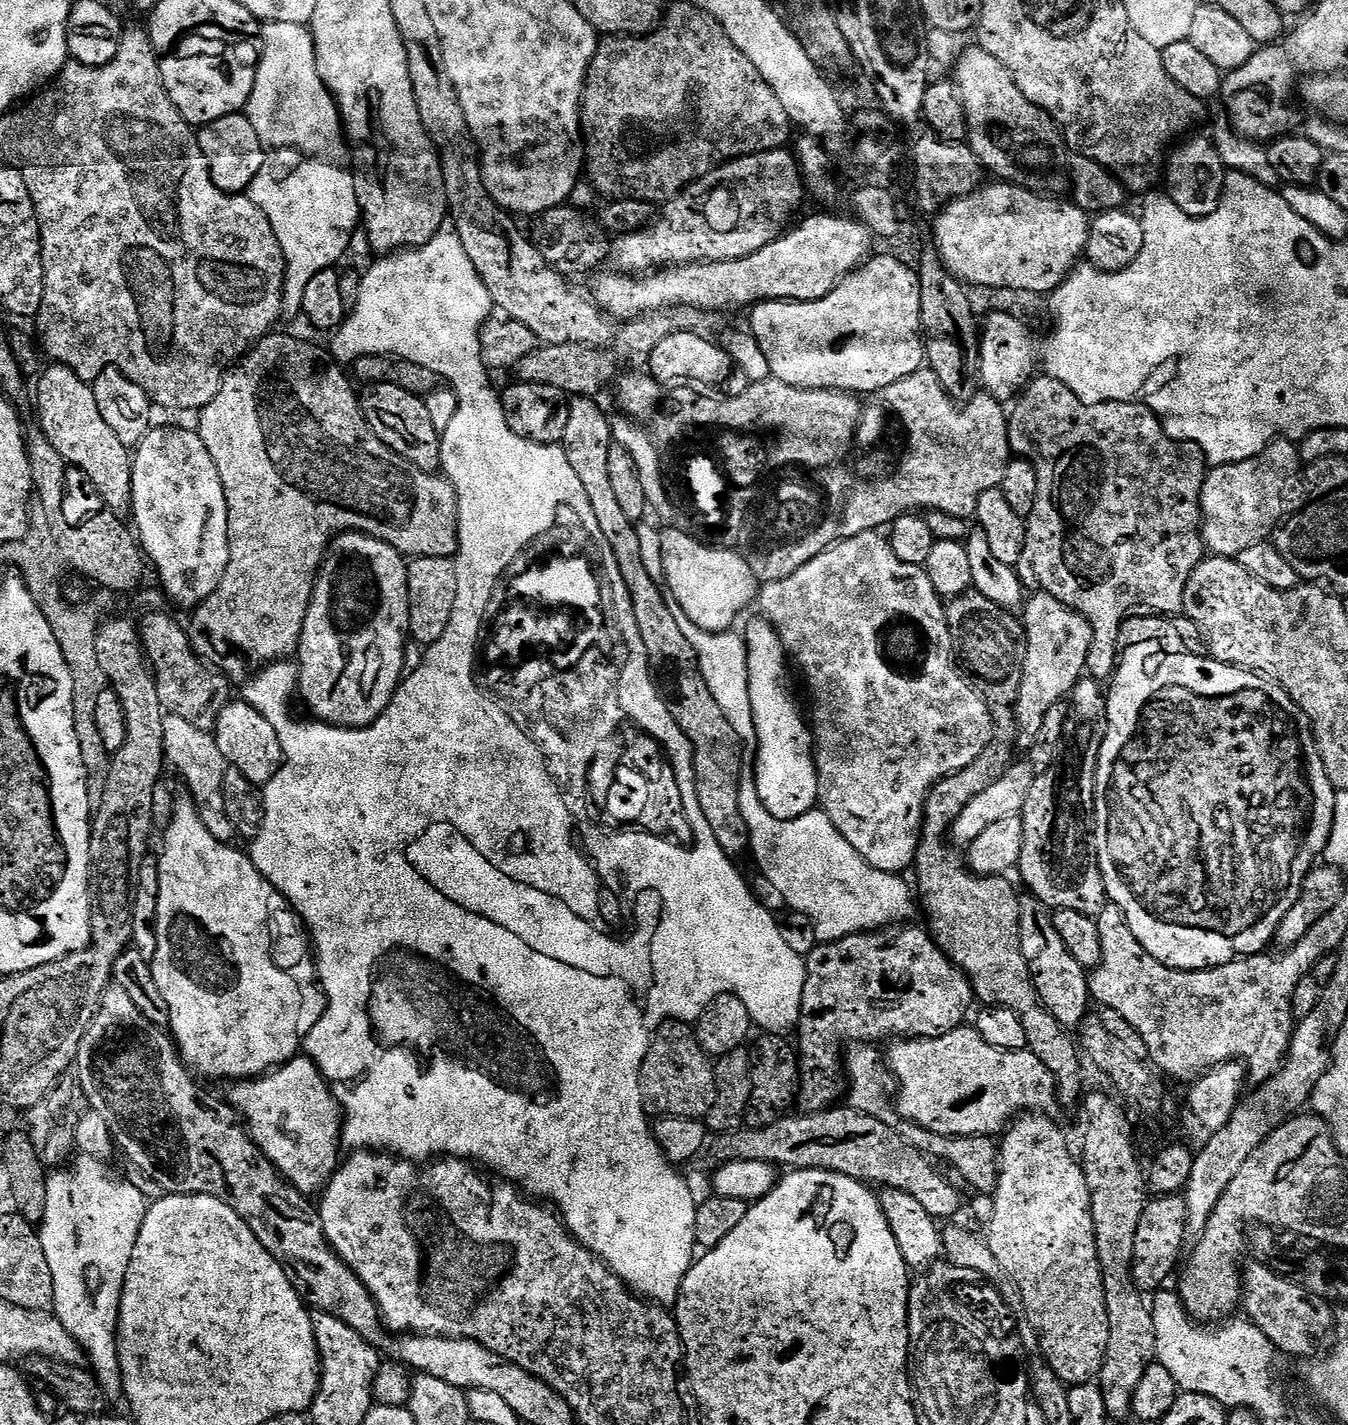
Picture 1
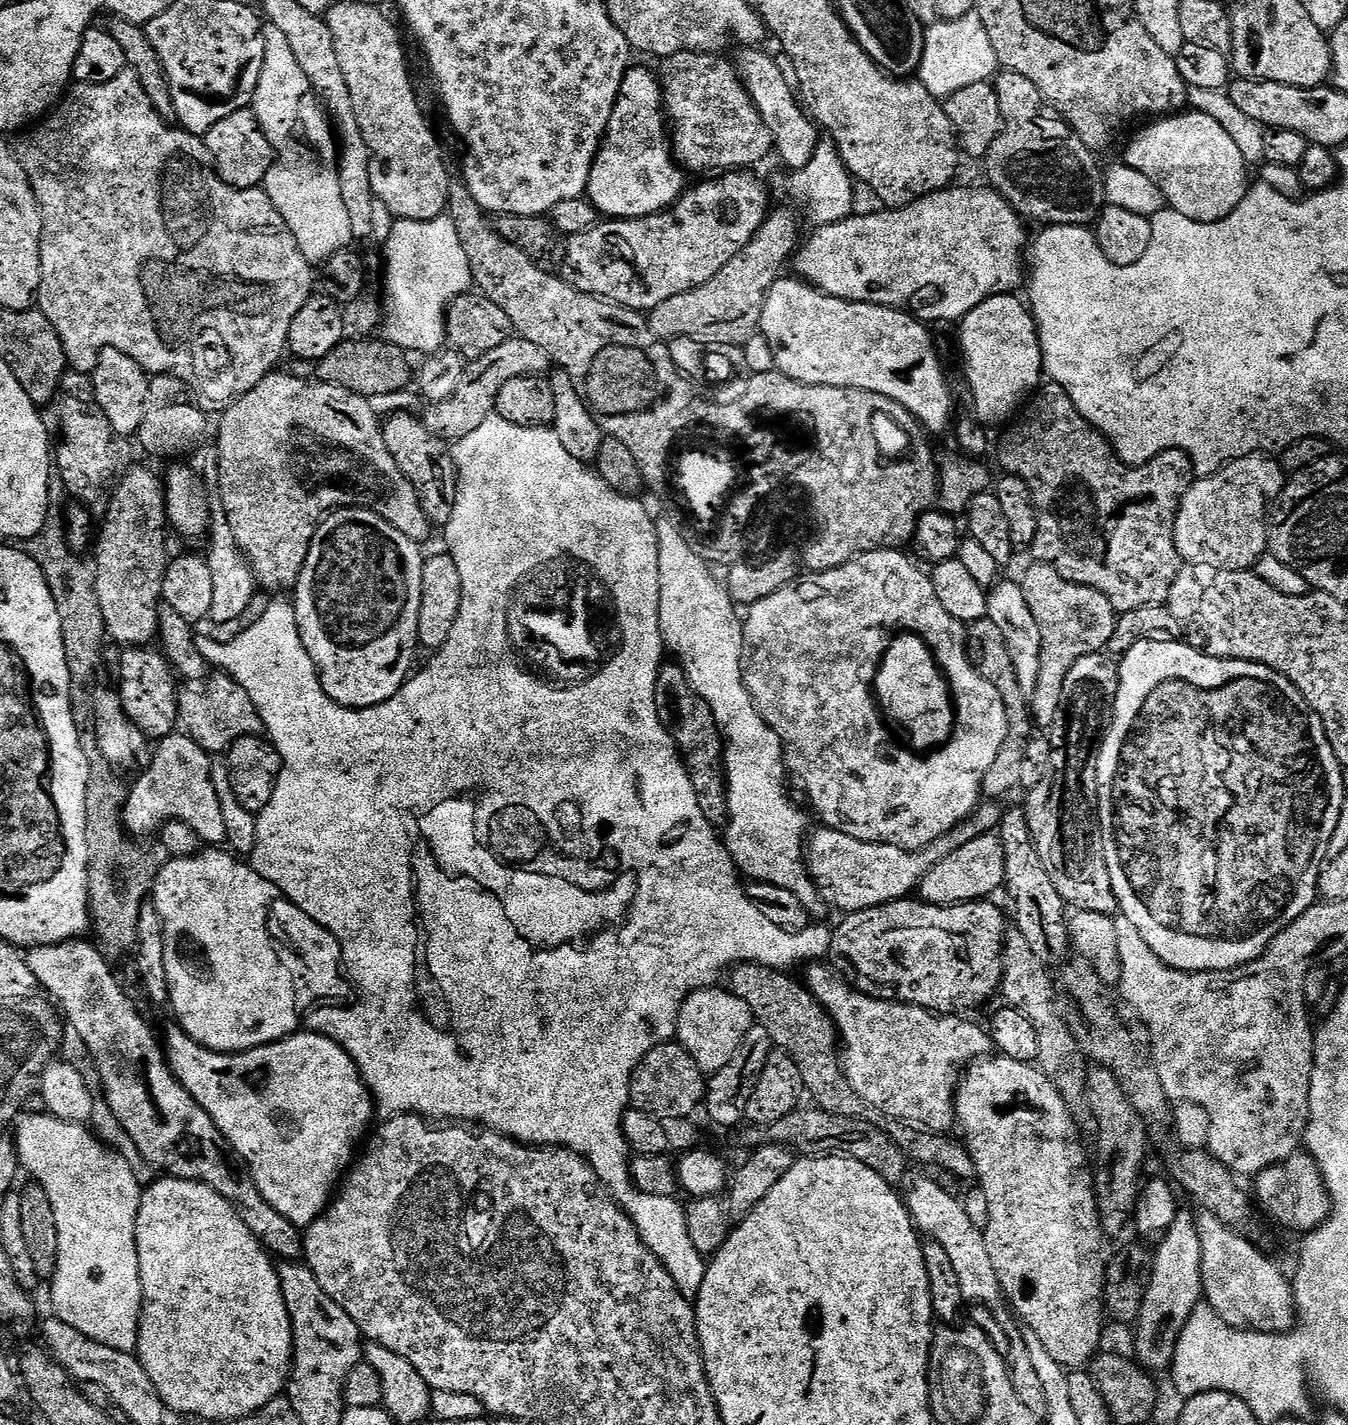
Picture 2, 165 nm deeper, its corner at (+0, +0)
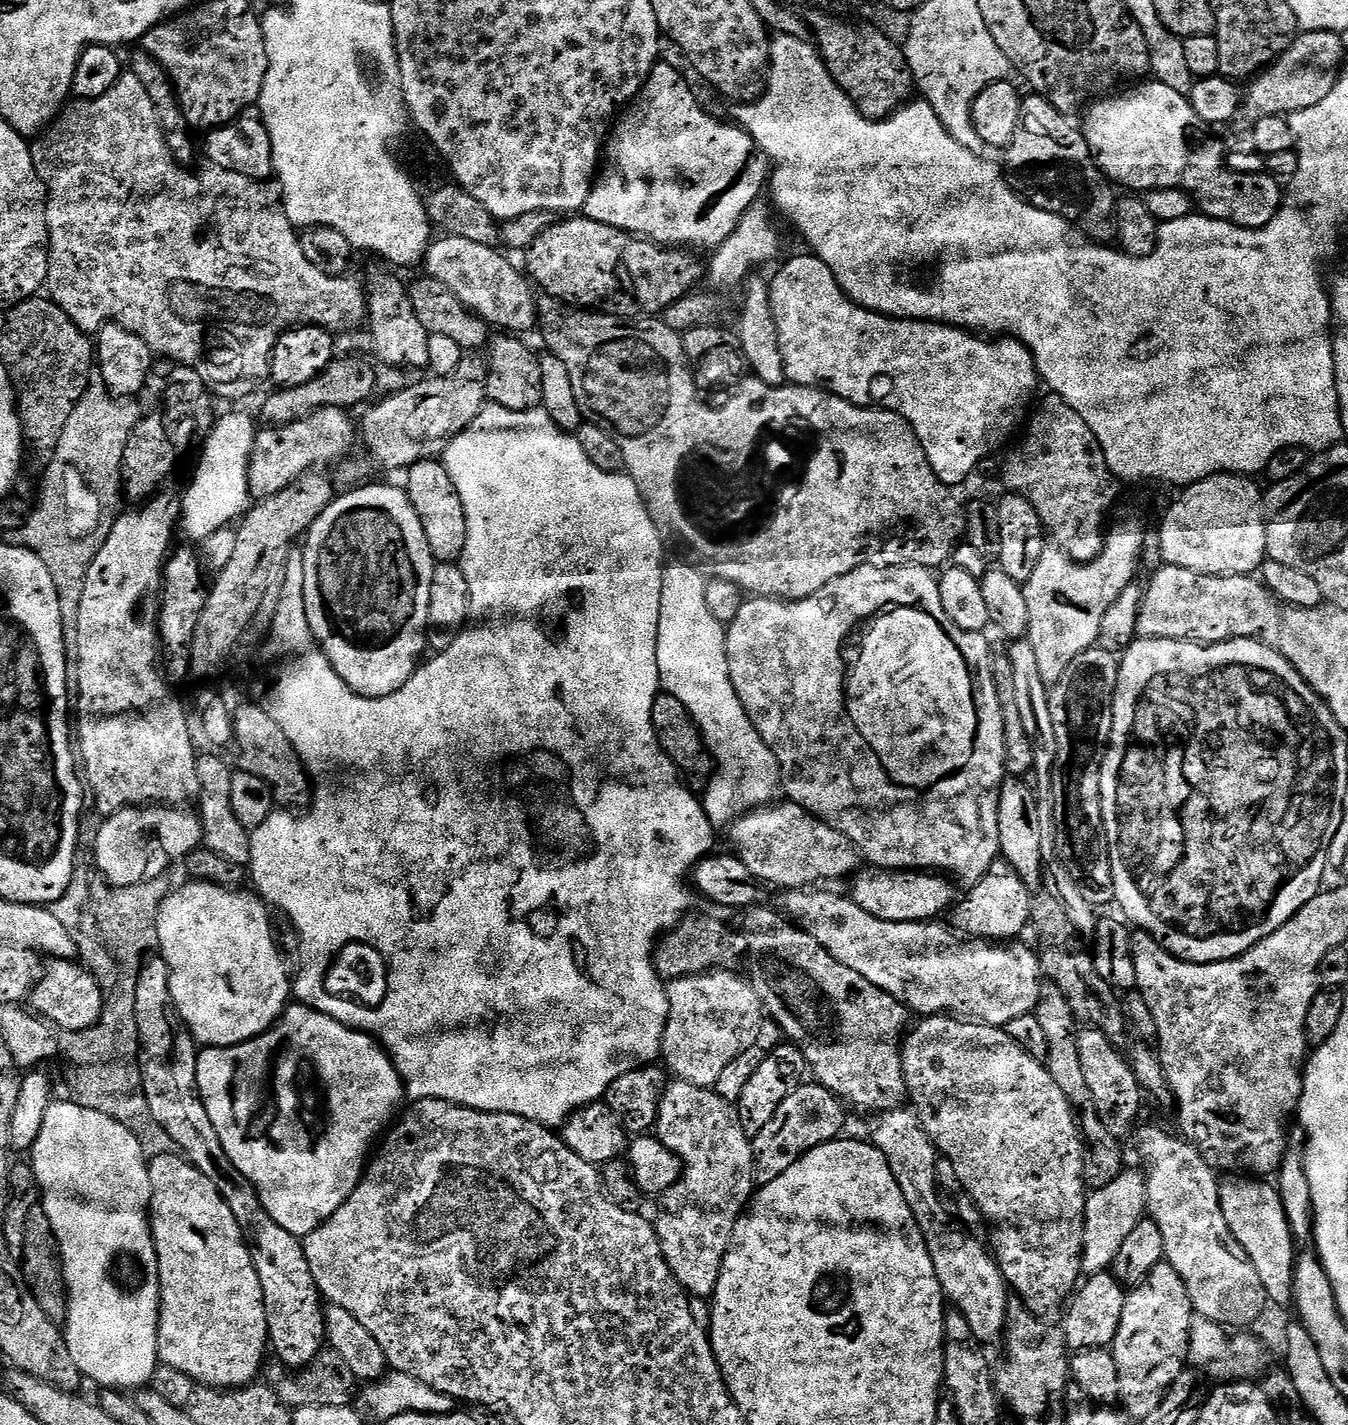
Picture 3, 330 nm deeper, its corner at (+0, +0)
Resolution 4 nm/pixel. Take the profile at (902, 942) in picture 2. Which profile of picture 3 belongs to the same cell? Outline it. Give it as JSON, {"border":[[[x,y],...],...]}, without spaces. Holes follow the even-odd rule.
{"border":[[[1003,858],[996,859],[992,863],[992,871],[983,880],[971,885],[967,892],[968,897],[965,900],[963,897],[950,912],[953,920],[951,923],[965,937],[989,942],[1012,942],[1023,937],[1020,935],[1023,934],[1024,927],[1032,924],[1033,889],[1026,886],[1026,882],[1016,873],[1014,866],[1005,862]]]}

